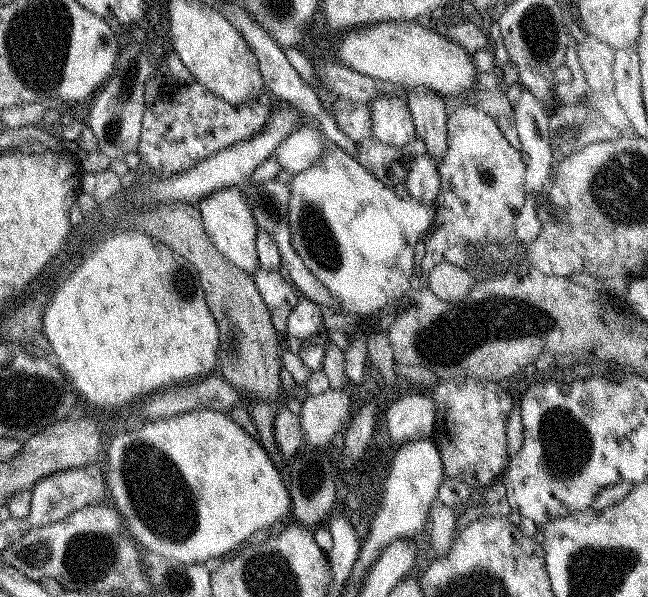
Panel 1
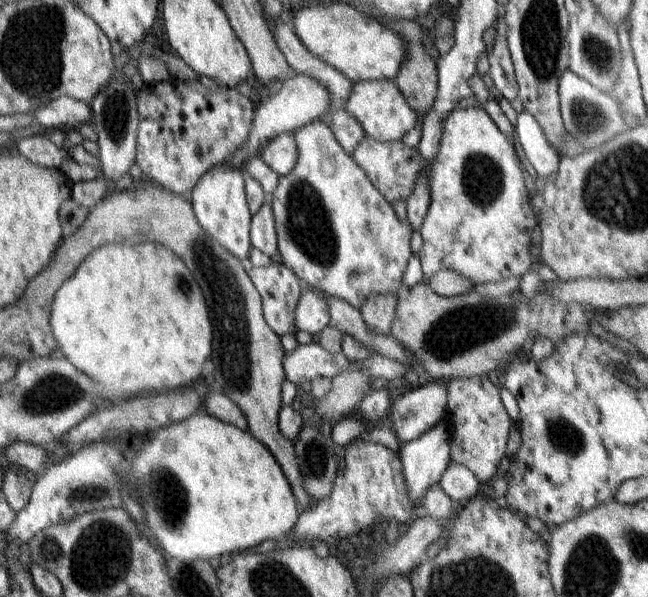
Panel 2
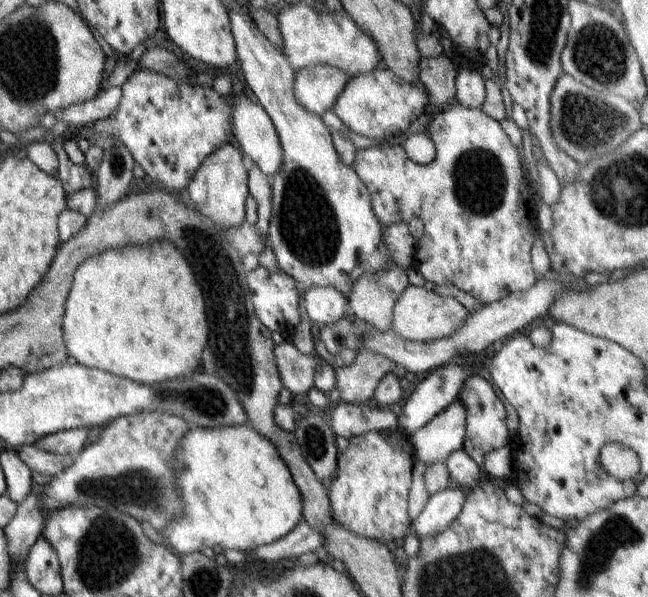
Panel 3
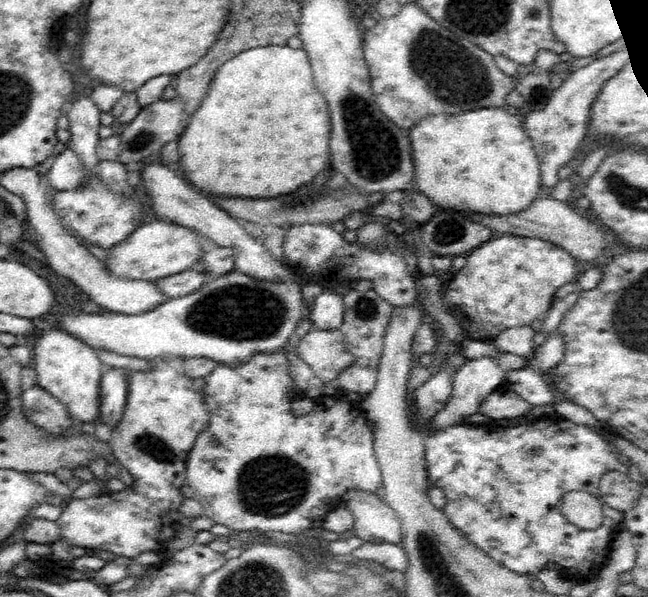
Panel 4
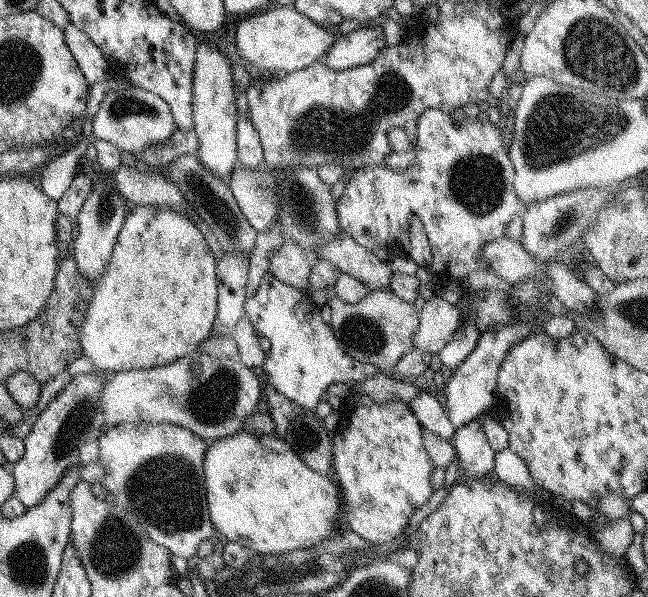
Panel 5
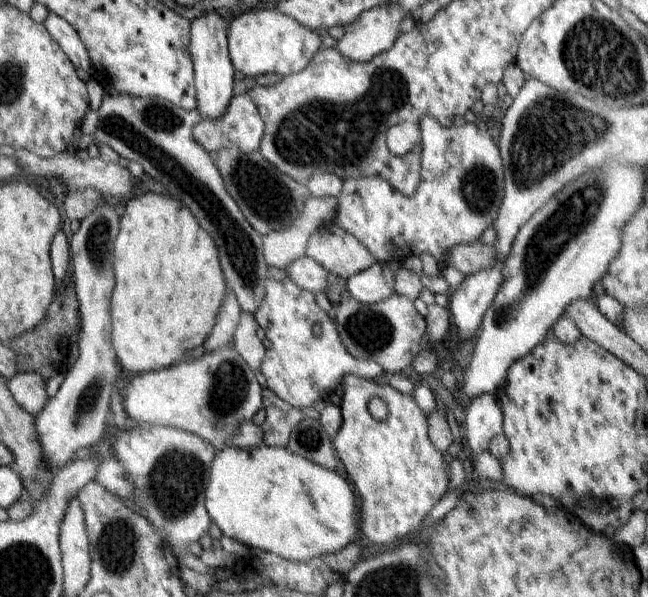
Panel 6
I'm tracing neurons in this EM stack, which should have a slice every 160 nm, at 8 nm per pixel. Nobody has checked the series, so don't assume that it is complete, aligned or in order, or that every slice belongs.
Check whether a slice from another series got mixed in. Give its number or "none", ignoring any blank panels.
none

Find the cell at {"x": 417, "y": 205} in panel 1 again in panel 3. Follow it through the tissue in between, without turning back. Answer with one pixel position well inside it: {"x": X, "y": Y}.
{"x": 323, "y": 228}

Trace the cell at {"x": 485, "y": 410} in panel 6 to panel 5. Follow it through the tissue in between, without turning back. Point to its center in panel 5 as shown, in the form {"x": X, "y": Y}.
{"x": 477, "y": 459}

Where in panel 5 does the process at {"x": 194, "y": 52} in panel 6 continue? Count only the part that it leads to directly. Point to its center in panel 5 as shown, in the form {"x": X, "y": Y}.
{"x": 215, "y": 112}

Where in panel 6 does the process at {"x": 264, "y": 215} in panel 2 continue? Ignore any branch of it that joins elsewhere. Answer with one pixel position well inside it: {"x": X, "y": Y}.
{"x": 240, "y": 128}

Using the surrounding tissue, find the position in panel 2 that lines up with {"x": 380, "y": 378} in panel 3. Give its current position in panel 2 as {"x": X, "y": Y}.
{"x": 380, "y": 378}

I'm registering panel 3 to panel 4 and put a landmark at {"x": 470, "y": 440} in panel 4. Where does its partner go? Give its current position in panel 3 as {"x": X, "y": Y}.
{"x": 510, "y": 383}

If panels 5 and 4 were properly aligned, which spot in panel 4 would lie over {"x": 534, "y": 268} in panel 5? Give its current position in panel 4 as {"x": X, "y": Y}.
{"x": 372, "y": 505}

